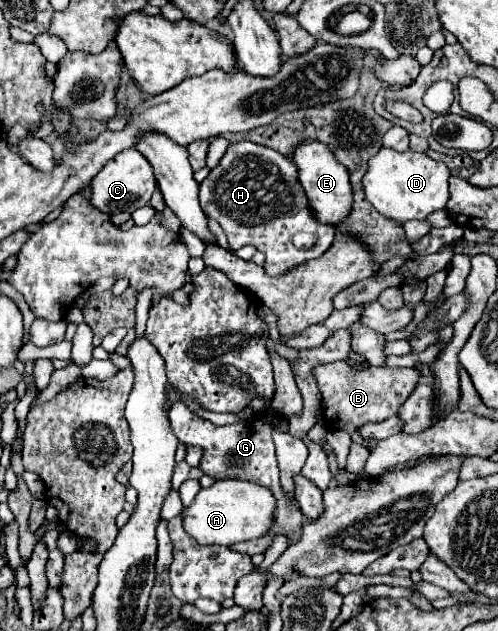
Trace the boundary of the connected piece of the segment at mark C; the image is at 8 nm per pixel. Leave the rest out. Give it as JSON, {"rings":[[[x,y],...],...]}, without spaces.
{"rings":[[[129,149],[119,153],[115,159],[111,159],[103,171],[91,181],[91,197],[89,203],[103,211],[103,213],[133,213],[139,207],[145,207],[151,199],[151,193],[155,189],[157,181],[155,181],[155,173],[151,171],[151,163],[137,151],[137,149]]]}

